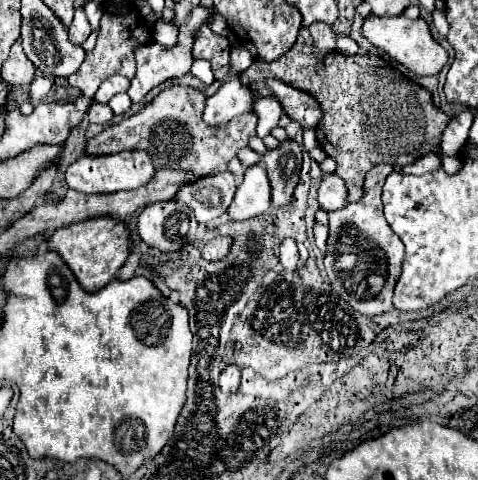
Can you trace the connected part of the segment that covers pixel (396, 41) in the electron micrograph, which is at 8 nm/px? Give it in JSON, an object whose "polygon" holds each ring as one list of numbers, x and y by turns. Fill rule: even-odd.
{"polygon":[[369,16,363,24,363,36,383,52,387,52,391,58,401,62,405,68,409,68,417,76,435,76,441,72,441,68,447,64,449,54,441,44,435,42,435,38,429,32,429,26,423,18,409,20,405,16,395,18,381,18,381,16]]}

